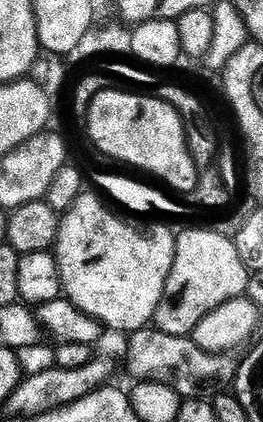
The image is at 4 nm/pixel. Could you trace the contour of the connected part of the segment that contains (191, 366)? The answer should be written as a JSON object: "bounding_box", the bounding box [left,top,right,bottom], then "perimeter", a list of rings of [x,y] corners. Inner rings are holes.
{"bounding_box":[128,326,232,398],"perimeter":[[[154,326],[139,328],[128,340],[128,372],[133,381],[153,380],[170,386],[181,398],[192,398],[207,380],[228,380],[232,376],[230,361],[220,361],[219,355],[202,350],[191,336],[175,336],[158,331]]]}

